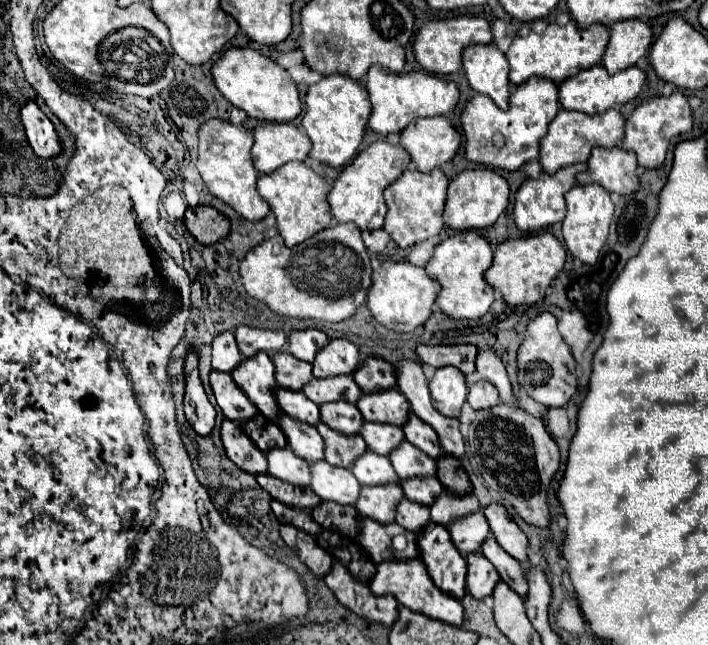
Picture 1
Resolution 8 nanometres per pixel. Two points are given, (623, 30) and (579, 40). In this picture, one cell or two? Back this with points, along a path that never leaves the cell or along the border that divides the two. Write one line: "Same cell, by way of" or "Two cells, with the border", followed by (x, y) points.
Two cells, with the border (601, 64), (602, 55), (604, 54), (605, 48), (608, 44), (609, 28)

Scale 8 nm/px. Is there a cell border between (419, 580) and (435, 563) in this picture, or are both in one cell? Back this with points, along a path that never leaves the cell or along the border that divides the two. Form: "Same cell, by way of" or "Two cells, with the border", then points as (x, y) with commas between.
Two cells, with the border (420, 558), (436, 587), (440, 591), (448, 593), (454, 599), (461, 600)

